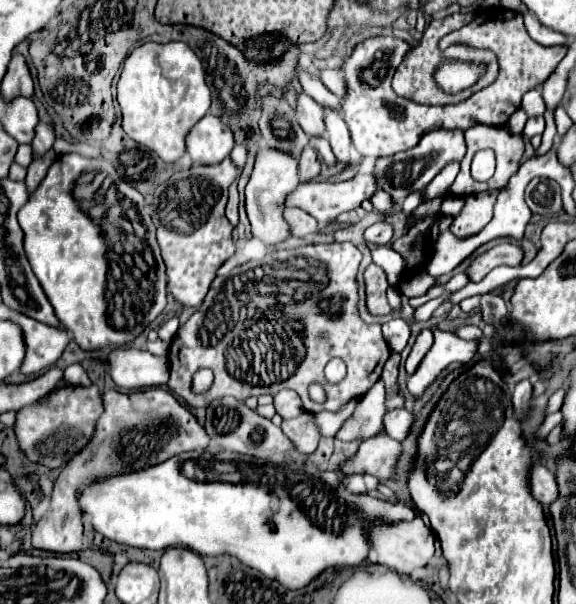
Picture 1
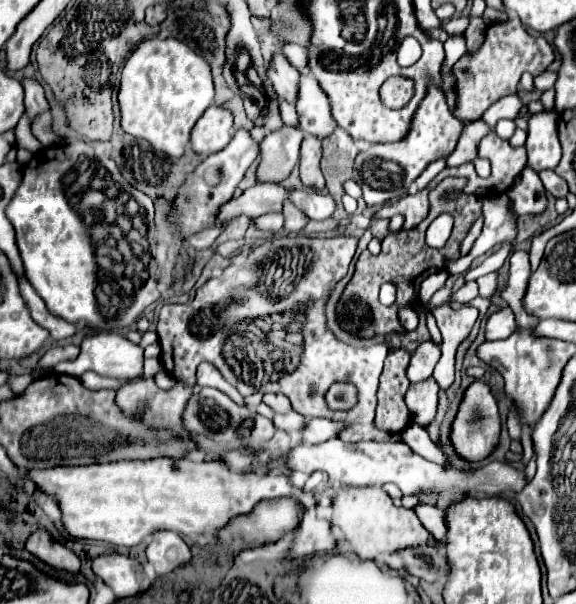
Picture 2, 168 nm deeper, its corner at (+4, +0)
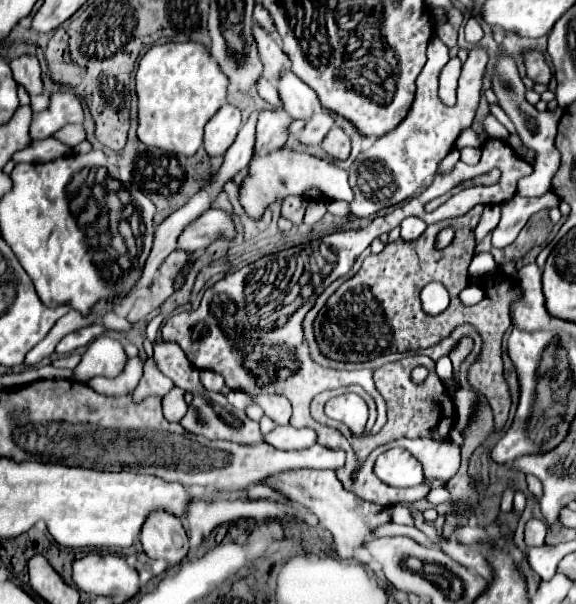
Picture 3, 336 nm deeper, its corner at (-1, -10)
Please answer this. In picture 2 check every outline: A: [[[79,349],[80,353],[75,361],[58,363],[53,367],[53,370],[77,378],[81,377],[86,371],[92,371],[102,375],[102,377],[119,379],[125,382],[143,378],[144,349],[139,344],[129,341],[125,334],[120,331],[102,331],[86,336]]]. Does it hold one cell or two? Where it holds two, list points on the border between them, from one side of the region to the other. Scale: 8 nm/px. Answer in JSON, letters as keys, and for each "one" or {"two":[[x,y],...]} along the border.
{"A":"one"}

